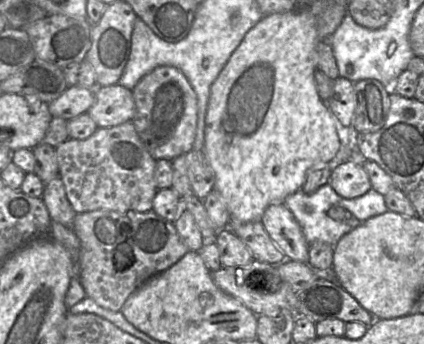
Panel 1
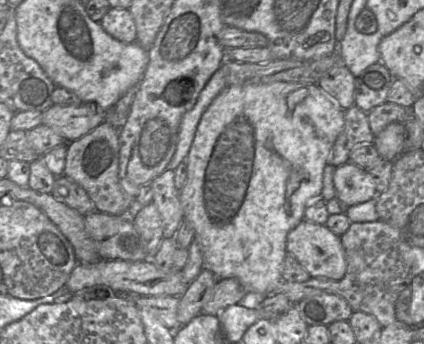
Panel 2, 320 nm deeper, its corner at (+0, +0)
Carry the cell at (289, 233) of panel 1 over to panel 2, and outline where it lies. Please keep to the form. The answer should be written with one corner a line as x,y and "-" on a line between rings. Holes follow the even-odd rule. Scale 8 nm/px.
300,222
287,235
287,252
314,278
341,280
347,262
341,237
326,225

